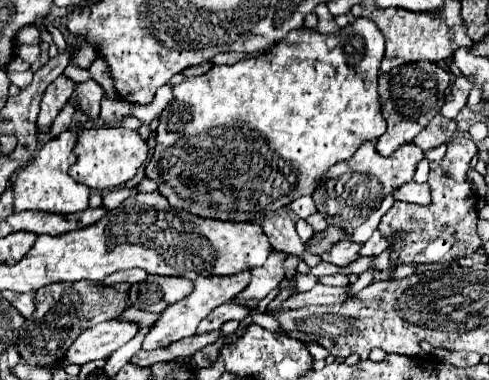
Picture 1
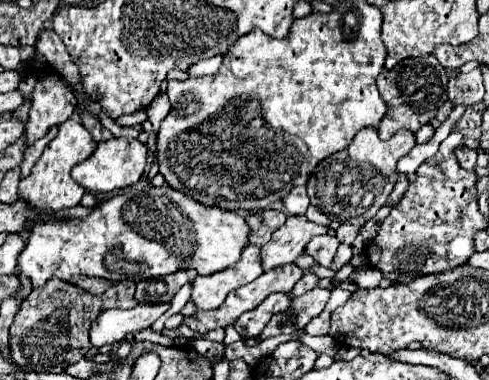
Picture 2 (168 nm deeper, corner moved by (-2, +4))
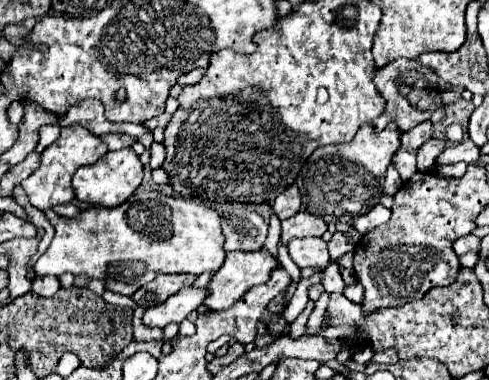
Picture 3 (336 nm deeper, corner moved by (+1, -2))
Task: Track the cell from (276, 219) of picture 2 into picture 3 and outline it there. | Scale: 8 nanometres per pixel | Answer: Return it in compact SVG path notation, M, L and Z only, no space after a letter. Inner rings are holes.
M221 205L225 251L259 251L267 239L267 223L261 215L239 205Z

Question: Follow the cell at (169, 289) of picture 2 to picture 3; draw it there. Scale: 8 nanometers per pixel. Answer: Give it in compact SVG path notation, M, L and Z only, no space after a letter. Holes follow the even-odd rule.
M157 275L155 281L137 289L137 293L133 293L131 297L137 305L147 309L153 305L161 305L163 301L167 301L171 295L175 295L179 289L191 285L193 281L195 281L193 275Z

